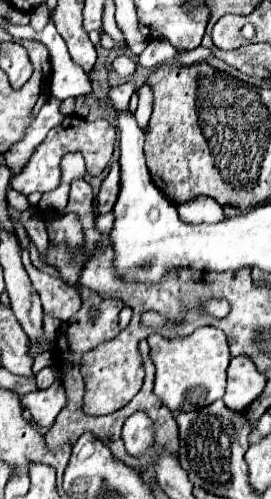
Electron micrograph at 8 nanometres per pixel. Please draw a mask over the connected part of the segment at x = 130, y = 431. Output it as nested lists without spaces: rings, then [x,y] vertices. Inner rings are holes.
[[[135,412],[123,424],[123,442],[131,456],[143,456],[153,445],[155,426],[145,412]]]

